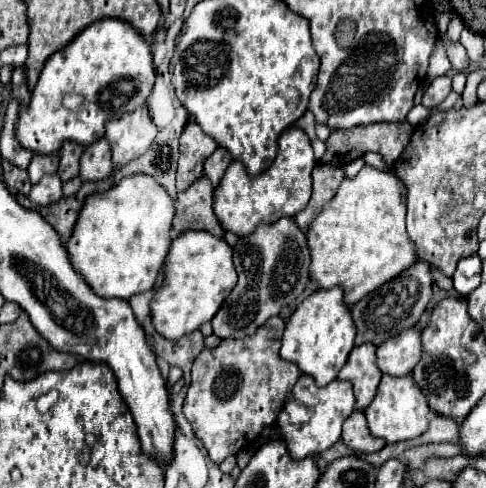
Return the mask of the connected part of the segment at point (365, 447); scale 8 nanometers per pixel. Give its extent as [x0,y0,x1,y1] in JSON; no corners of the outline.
[342,410,386,452]

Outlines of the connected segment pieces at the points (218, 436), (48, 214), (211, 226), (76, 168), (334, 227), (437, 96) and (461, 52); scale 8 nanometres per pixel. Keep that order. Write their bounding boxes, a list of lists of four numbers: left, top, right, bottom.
[[184,316,300,464],[44,182,100,242],[172,176,224,238],[58,142,84,182],[308,166,418,306],[422,76,452,108],[442,36,470,72]]

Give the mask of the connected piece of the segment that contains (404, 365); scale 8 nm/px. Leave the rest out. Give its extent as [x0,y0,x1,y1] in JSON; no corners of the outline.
[376,328,422,376]

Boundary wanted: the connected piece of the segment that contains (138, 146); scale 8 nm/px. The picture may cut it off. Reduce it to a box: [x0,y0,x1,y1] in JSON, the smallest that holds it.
[106,104,158,166]

